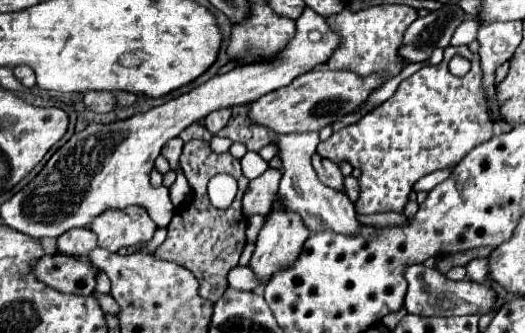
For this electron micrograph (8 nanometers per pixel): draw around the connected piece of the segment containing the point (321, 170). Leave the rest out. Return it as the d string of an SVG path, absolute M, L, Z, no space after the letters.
M316 152L312 156L312 166L316 168L316 174L322 184L336 188L336 190L342 190L342 172L332 160L326 160L326 158L318 156L318 152Z

